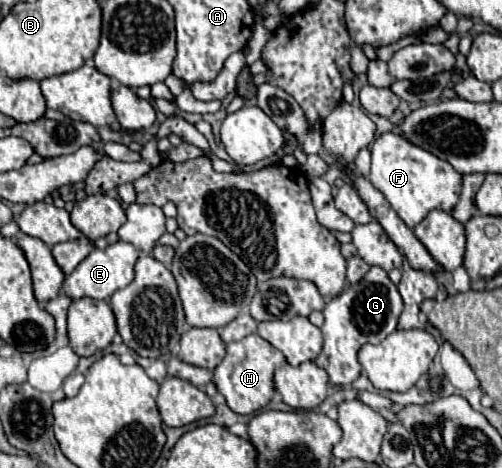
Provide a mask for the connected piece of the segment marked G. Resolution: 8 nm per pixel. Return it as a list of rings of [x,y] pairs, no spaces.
[[[371,267],[371,271],[363,277],[363,281],[349,285],[339,297],[327,301],[323,309],[325,323],[321,327],[325,337],[321,357],[325,359],[323,369],[329,375],[329,383],[351,385],[361,375],[357,351],[365,343],[379,343],[389,333],[393,333],[397,329],[401,309],[403,309],[401,295],[393,285],[393,281],[387,277],[387,271],[381,267]]]

